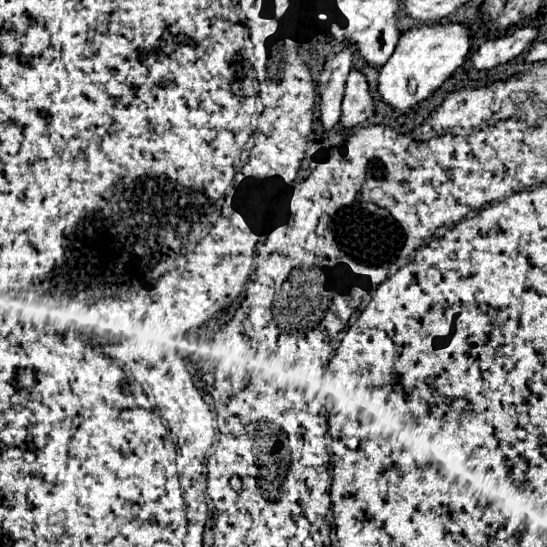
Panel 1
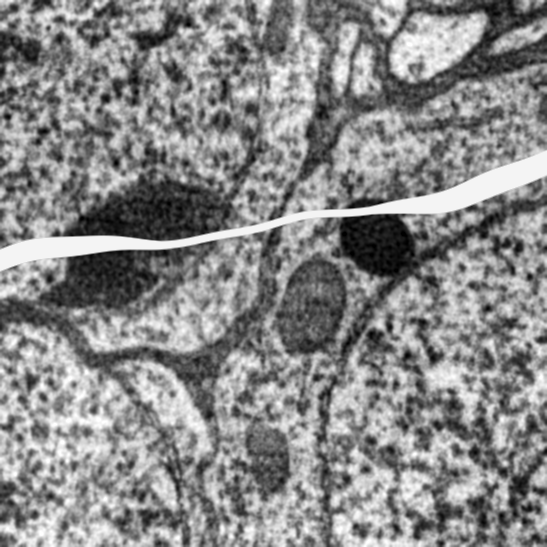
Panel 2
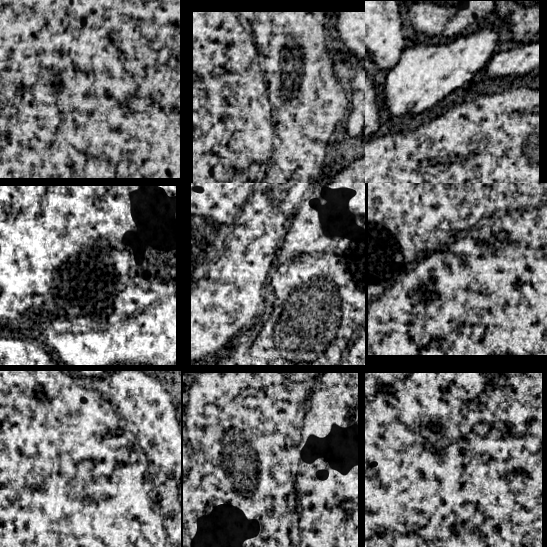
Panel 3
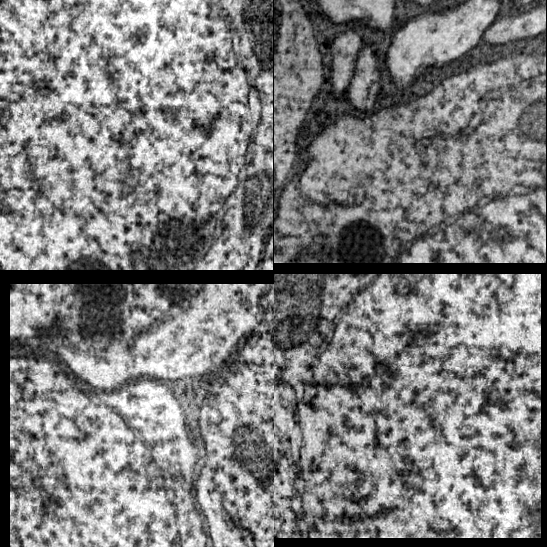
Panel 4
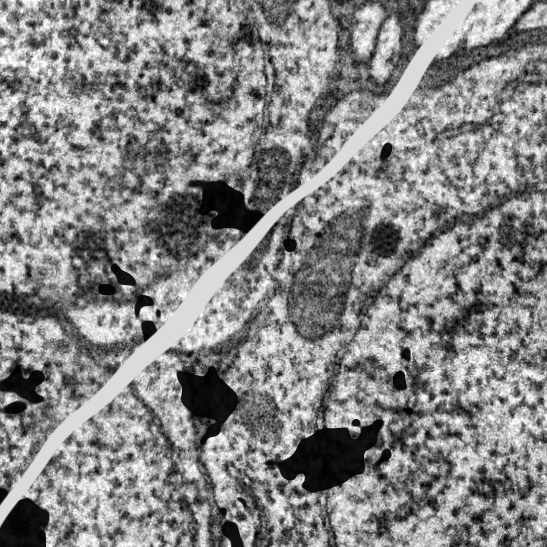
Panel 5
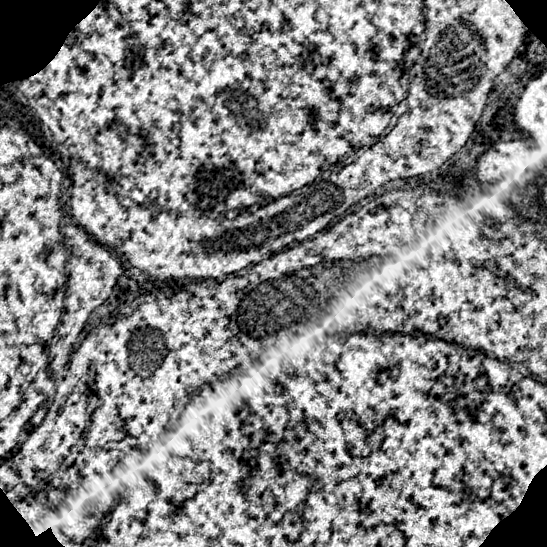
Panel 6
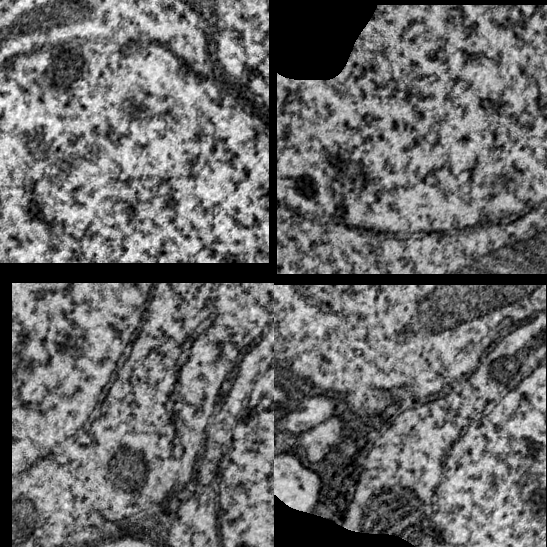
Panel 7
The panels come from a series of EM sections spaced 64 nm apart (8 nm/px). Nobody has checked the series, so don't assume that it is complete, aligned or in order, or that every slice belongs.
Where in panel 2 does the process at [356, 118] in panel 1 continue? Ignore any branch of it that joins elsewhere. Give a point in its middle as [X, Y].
[367, 80]

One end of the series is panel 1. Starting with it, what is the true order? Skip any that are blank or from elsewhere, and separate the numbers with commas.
1, 2, 3, 4, 5, 6, 7

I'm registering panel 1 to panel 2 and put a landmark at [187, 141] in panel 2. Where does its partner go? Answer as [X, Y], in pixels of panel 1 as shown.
[182, 145]

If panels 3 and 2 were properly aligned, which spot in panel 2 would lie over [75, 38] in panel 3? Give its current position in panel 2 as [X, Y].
[79, 9]

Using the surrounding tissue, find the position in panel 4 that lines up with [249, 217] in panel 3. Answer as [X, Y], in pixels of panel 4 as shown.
[232, 212]

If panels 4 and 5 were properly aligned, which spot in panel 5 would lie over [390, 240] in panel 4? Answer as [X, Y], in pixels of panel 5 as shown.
[413, 234]

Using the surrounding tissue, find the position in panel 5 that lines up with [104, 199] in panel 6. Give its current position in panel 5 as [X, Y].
[107, 313]

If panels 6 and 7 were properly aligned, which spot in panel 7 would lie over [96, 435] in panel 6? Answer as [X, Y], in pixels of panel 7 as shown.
[168, 376]

